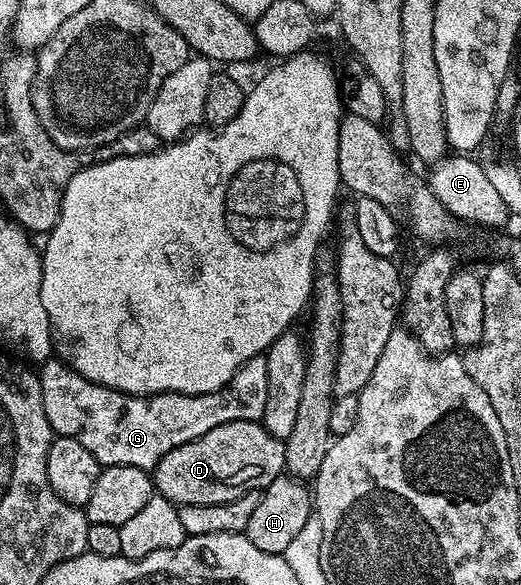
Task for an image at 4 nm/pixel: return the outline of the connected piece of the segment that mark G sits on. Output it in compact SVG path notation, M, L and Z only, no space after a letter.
M257 355L251 361L244 363L229 382L229 386L202 395L184 395L174 391L159 391L152 395L129 395L125 391L116 391L85 379L78 371L74 371L68 362L57 357L44 360L40 367L43 409L47 413L47 421L58 436L66 435L79 441L79 445L83 445L87 453L91 453L99 460L102 468L152 469L163 456L171 453L171 449L187 441L195 441L195 437L203 437L203 433L211 433L215 425L231 421L261 421L264 420L267 409L267 361L264 355Z

